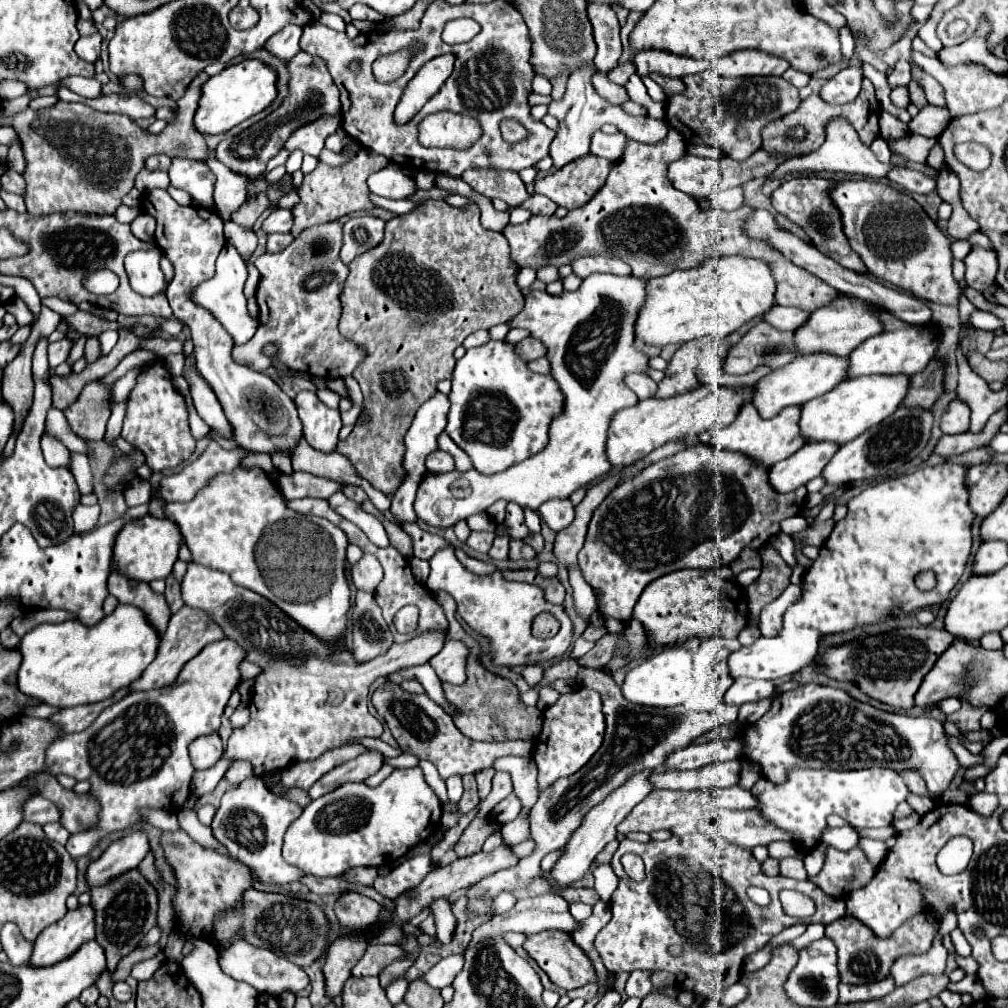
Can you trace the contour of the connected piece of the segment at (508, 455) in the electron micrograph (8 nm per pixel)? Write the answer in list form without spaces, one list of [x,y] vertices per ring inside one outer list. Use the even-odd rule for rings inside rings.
[[[488,342],[478,348],[470,348],[464,358],[458,360],[452,376],[452,392],[450,392],[450,412],[446,434],[472,458],[472,464],[478,472],[494,474],[504,468],[518,464],[538,452],[542,452],[548,442],[550,422],[564,412],[564,394],[558,382],[552,376],[536,374],[528,368],[528,362],[518,356],[516,344]]]

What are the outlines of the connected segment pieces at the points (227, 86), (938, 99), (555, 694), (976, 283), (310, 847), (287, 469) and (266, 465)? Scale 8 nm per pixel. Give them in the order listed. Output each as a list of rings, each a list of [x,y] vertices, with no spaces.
[[[252,58],[252,60],[242,60],[238,64],[226,66],[220,74],[212,76],[204,86],[202,86],[202,98],[200,98],[200,108],[194,116],[194,126],[202,134],[220,134],[228,132],[230,128],[238,126],[240,122],[248,120],[250,116],[262,112],[268,108],[276,94],[278,74],[274,68],[268,64]]]
[[[914,68],[912,70],[912,76],[916,76],[920,80],[920,84],[924,86],[924,92],[926,92],[926,98],[932,106],[946,106],[946,100],[944,100],[944,88],[940,88],[940,84],[928,74],[924,72],[922,68]]]
[[[552,686],[540,688],[540,700],[538,700],[536,708],[540,708],[540,710],[546,710],[546,708],[548,708],[548,706],[552,706],[552,704],[554,704],[558,698],[560,698],[560,692],[558,692],[558,690],[554,690]]]
[[[974,246],[972,252],[964,258],[964,264],[966,264],[966,282],[970,288],[982,292],[994,284],[998,272],[998,258],[994,256],[994,252]]]
[[[418,766],[406,770],[394,770],[392,776],[388,776],[376,788],[370,788],[362,782],[346,782],[336,790],[312,800],[310,806],[304,808],[302,816],[292,824],[292,828],[288,828],[284,836],[282,854],[290,864],[318,878],[338,876],[354,866],[382,868],[406,856],[414,846],[434,836],[440,830],[440,816],[442,816],[442,804],[434,794],[434,790],[426,784],[422,770]]]
[[[274,450],[272,456],[272,462],[274,462],[274,468],[284,472],[284,474],[290,474],[292,472],[292,466],[290,466],[290,458],[288,458],[288,452],[286,450]]]
[[[252,454],[252,456],[242,460],[242,466],[258,466],[258,468],[264,468],[264,472],[270,474],[270,456],[266,456],[266,454]]]

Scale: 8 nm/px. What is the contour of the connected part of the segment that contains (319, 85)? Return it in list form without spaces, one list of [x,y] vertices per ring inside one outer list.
[[[298,52],[290,62],[290,94],[284,98],[282,106],[274,110],[262,124],[250,126],[242,134],[232,140],[222,140],[216,146],[216,158],[236,174],[242,174],[250,180],[258,180],[266,168],[266,162],[278,154],[288,136],[300,128],[300,124],[308,124],[308,120],[316,120],[316,116],[324,114],[340,114],[340,92],[326,68],[326,62],[308,52]]]

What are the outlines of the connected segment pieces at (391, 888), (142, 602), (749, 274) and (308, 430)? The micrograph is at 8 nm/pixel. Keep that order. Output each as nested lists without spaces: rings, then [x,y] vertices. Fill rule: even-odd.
[[[416,856],[406,860],[398,868],[392,868],[386,876],[378,876],[374,880],[376,892],[390,900],[398,898],[400,892],[418,886],[424,880],[424,876],[430,872],[430,860],[430,856]]]
[[[114,568],[108,576],[108,592],[124,604],[134,604],[142,608],[142,612],[148,616],[148,620],[156,626],[160,634],[164,634],[164,628],[170,620],[170,608],[166,604],[164,594],[154,592],[146,582],[138,582],[132,578],[122,576]]]
[[[714,256],[706,260],[706,264],[700,264],[696,268],[674,270],[672,274],[650,280],[646,306],[642,308],[636,320],[636,338],[642,338],[648,344],[658,344],[658,346],[684,344],[688,340],[702,336],[726,338],[728,334],[744,326],[748,320],[770,310],[776,304],[774,292],[776,292],[776,280],[772,278],[768,262],[746,256]]]
[[[300,392],[296,396],[296,408],[308,444],[320,452],[332,452],[338,444],[338,432],[342,428],[340,410],[332,410],[322,404],[316,392]]]

